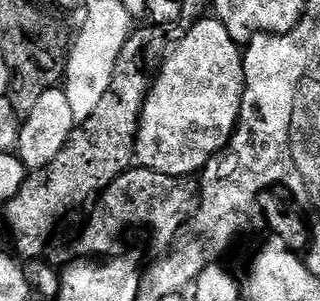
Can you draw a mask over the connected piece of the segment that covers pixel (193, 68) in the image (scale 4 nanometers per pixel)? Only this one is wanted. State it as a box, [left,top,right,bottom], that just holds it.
[134,17,246,177]

